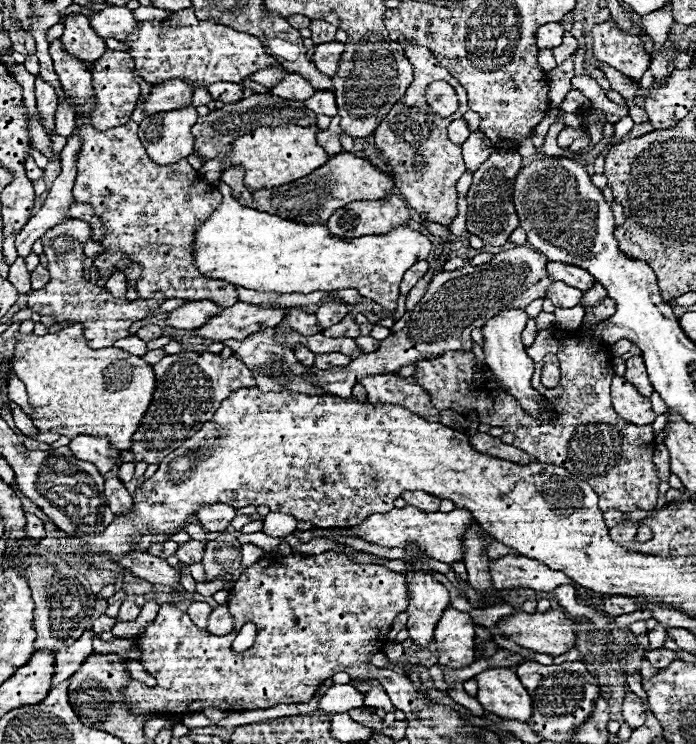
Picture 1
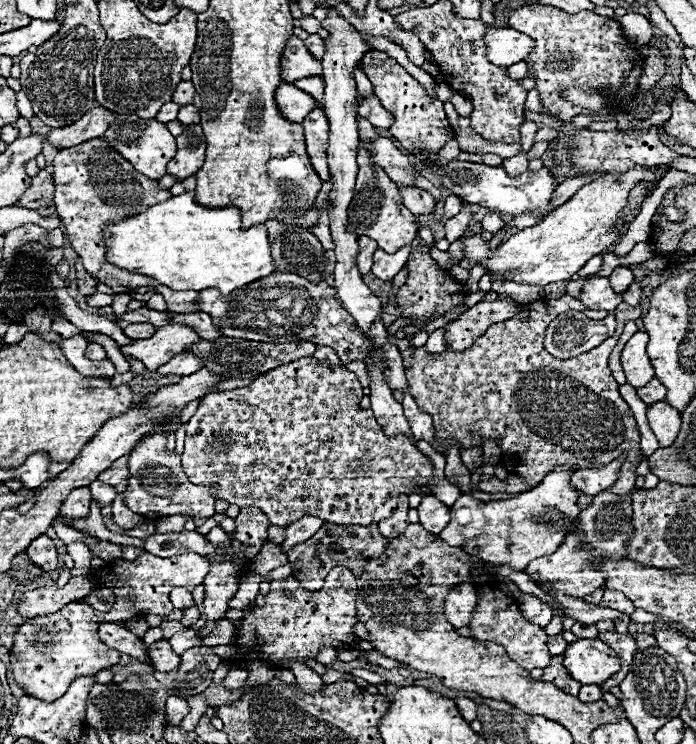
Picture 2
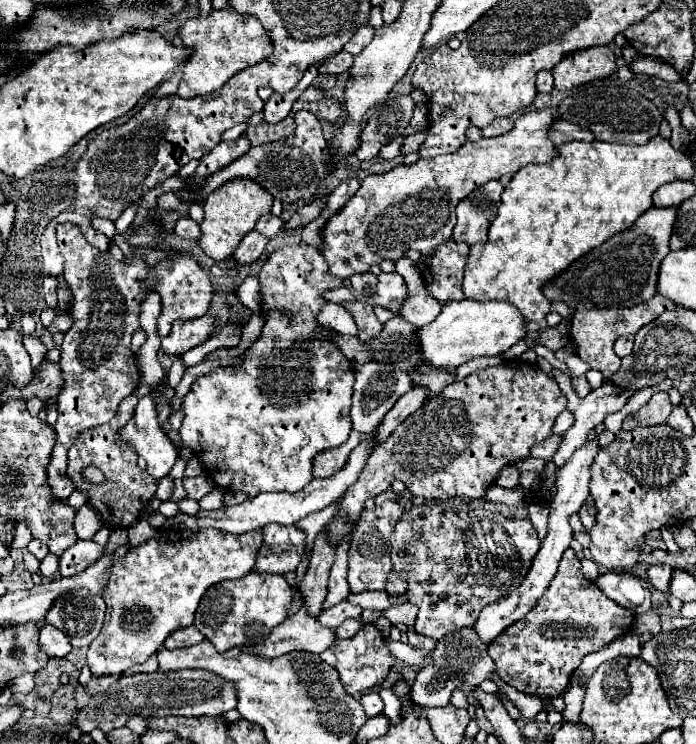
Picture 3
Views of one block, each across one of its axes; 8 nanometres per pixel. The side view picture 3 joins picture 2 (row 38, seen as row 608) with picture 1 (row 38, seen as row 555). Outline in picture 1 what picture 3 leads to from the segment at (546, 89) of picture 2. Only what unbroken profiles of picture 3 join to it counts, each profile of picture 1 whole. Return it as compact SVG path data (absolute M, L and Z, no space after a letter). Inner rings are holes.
M566 32L564 34L564 40L562 40L562 44L558 46L558 48L554 48L552 52L554 52L554 58L556 58L556 62L560 64L560 62L564 62L564 60L568 60L574 52L576 52L576 48L578 48L578 40L570 34L570 32Z

